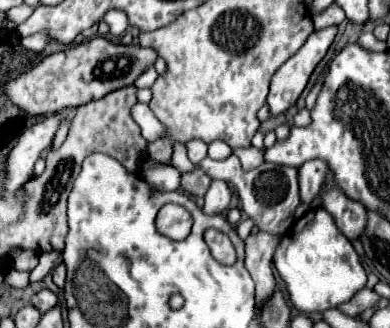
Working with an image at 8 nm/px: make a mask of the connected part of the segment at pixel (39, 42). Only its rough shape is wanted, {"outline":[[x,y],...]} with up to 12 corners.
{"outline":[[37,32],[23,38],[23,46],[41,52],[49,44],[49,34]]}

